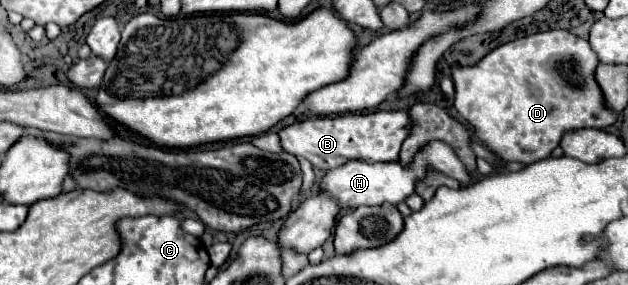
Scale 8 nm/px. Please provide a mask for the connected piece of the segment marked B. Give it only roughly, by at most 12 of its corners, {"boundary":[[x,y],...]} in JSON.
{"boundary":[[409,111],[343,113],[279,131],[315,169],[399,161]]}

